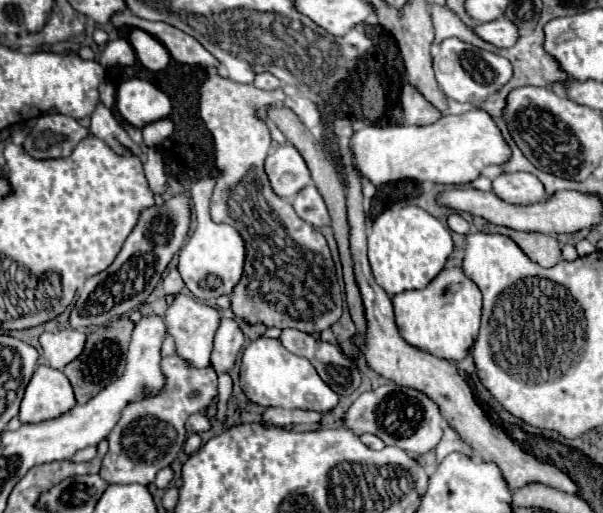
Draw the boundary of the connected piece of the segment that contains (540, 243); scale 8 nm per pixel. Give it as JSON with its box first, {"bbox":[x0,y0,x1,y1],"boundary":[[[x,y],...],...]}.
{"bbox":[474,218,562,268],"boundary":[[[474,218],[474,226],[480,232],[504,234],[504,236],[512,238],[530,260],[534,260],[536,264],[540,264],[544,268],[550,268],[550,266],[554,266],[562,260],[560,244],[552,236],[538,234],[538,232],[518,232],[518,230],[510,230],[510,228],[504,228],[504,226],[494,226],[490,222],[484,222],[484,218]]]}

